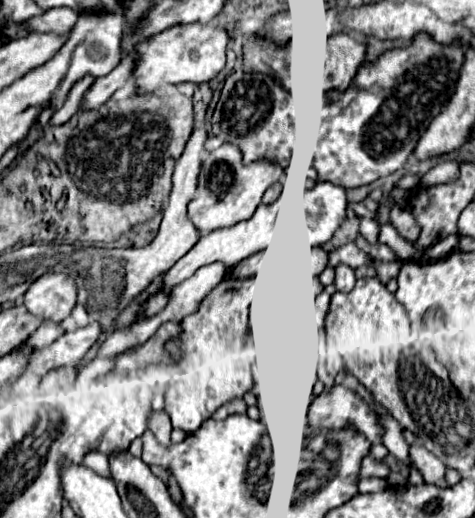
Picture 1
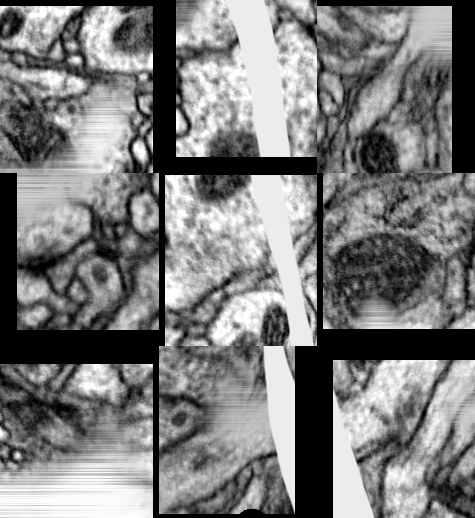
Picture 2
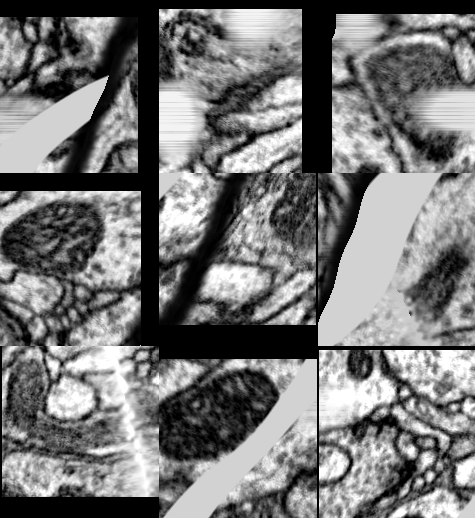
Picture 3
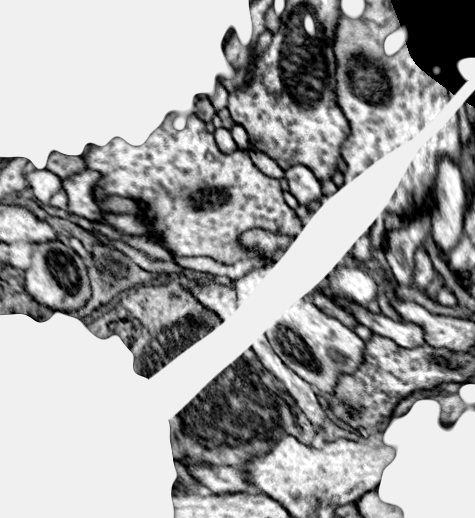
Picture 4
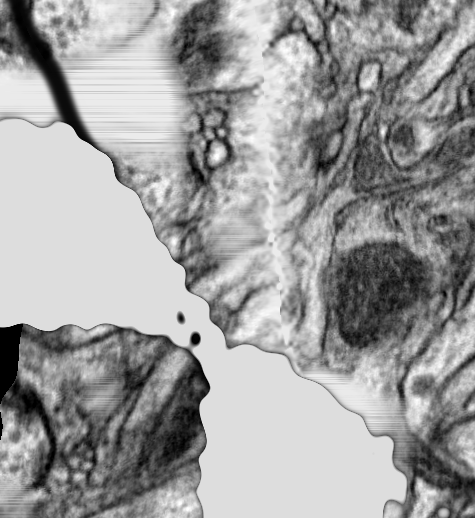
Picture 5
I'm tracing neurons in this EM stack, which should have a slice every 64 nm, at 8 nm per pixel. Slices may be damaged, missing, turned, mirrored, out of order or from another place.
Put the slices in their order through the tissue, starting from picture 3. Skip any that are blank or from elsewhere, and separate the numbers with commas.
3, 1, 5, 4, 2

